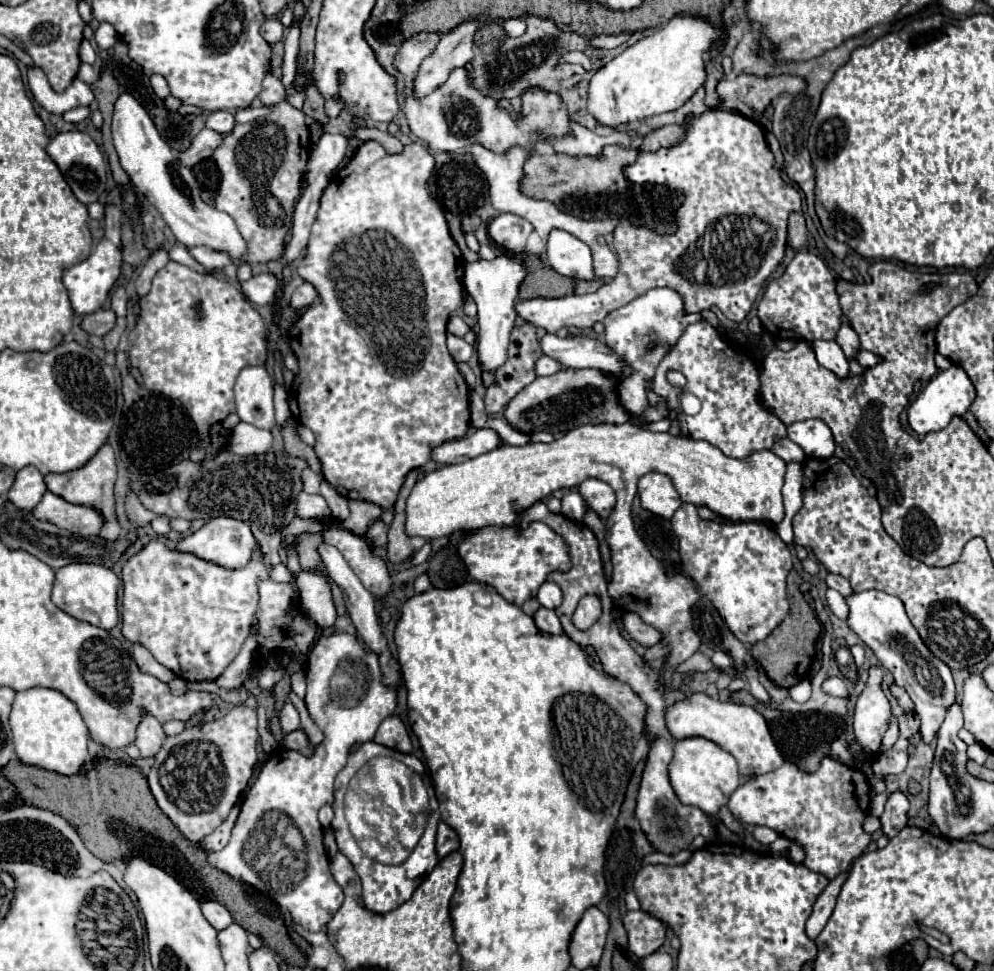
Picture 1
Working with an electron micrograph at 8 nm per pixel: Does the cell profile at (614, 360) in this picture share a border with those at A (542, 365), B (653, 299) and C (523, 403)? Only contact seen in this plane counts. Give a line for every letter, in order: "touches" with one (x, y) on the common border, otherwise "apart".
A: touches (555, 359)
B: touches (622, 358)
C: touches (592, 367)

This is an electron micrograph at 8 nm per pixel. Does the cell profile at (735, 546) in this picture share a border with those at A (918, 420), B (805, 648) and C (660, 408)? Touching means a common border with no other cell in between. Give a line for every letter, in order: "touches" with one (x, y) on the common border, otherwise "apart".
A: apart
B: touches (784, 617)
C: apart

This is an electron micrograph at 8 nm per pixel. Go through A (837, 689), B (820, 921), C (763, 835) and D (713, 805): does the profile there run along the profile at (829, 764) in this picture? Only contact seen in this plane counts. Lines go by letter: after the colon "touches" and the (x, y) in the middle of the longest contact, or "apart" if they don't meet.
A: apart
B: touches (838, 874)
C: touches (767, 826)
D: touches (733, 792)

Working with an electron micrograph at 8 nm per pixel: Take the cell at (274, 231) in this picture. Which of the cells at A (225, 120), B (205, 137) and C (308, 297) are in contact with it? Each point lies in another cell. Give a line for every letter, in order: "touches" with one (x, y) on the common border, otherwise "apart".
A: touches (231, 130)
B: touches (217, 146)
C: apart

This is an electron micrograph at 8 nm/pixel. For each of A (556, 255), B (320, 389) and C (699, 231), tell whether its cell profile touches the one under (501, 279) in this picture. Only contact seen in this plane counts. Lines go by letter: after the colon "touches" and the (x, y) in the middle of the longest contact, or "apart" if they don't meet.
A: apart
B: touches (463, 274)
C: touches (514, 308)

